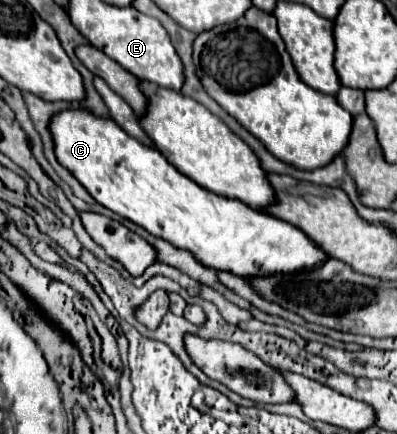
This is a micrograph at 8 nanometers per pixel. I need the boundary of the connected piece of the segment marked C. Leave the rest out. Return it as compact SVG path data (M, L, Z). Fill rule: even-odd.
M67 109L51 117L49 131L53 135L57 161L73 173L73 177L89 191L89 195L109 211L141 225L151 235L157 235L179 249L191 251L205 267L223 269L233 275L267 275L267 273L293 273L297 269L309 269L325 261L325 253L297 227L275 219L249 205L215 195L199 187L189 177L181 175L155 147L149 147L129 137L113 119L97 117L87 109Z

